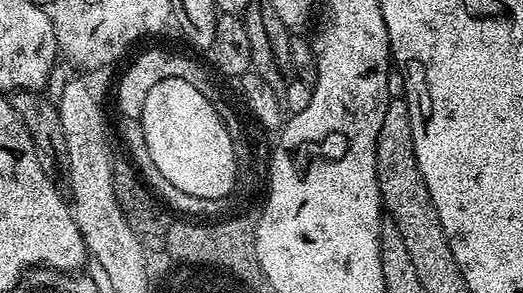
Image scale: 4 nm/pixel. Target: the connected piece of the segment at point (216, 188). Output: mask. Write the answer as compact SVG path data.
M184 77L157 83L145 98L141 120L149 155L153 155L157 171L161 171L173 187L185 191L185 195L193 195L198 201L227 199L231 188L237 185L233 143L214 104L209 103L193 83Z

